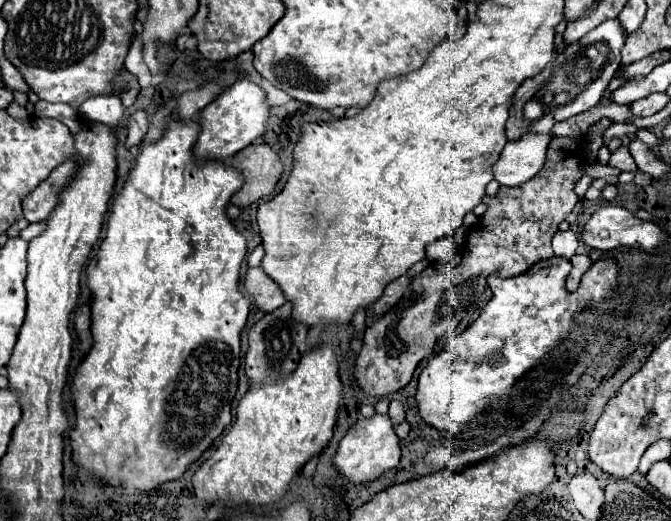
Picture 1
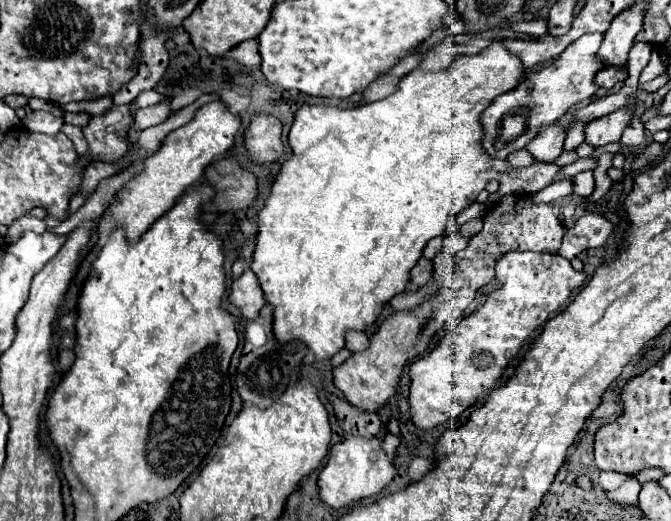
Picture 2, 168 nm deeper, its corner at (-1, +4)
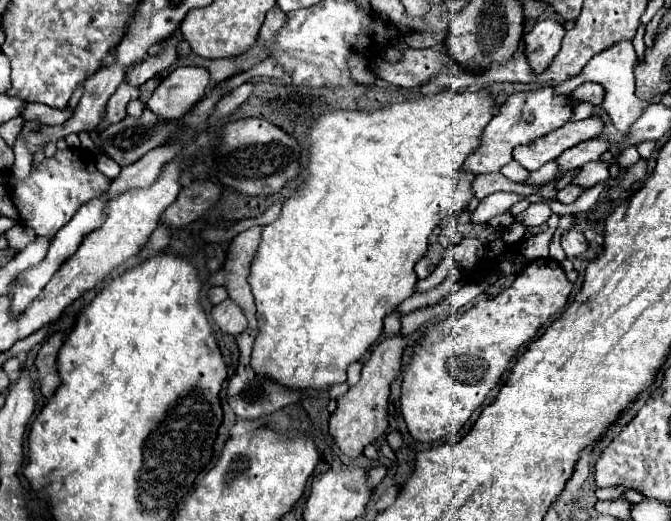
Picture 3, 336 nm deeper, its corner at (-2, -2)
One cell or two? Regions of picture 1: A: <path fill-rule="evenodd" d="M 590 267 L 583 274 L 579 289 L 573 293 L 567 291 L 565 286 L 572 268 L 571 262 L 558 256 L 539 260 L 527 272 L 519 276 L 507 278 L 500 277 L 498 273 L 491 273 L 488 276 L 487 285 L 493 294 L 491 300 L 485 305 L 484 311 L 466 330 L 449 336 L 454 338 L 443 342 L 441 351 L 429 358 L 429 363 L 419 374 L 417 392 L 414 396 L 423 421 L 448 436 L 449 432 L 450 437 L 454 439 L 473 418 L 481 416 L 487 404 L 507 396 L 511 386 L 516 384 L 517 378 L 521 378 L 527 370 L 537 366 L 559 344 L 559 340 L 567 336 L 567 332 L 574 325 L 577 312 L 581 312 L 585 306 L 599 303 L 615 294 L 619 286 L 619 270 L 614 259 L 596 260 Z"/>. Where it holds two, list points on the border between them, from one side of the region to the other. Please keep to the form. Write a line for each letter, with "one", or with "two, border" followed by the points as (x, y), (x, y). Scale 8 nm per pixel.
A: one

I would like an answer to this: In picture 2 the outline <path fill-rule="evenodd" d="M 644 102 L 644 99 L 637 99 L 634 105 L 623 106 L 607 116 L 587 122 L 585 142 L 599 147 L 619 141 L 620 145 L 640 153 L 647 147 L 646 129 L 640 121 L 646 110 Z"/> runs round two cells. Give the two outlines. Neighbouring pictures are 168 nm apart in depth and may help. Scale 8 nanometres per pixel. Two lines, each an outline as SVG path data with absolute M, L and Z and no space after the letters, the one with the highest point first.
M644 99L634 103L634 105L623 106L607 116L587 122L585 128L585 142L591 146L606 146L612 142L618 143L631 120L641 117L646 110Z
M640 117L632 119L631 124L624 129L624 133L619 140L620 145L637 153L647 147L646 129L640 120Z

